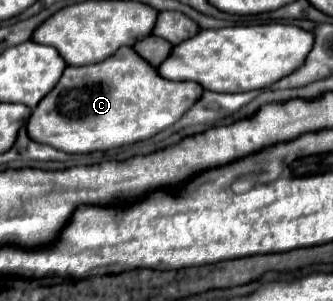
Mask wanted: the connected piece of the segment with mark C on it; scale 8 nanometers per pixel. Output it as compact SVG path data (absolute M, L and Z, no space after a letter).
M123 46L113 54L113 58L107 58L99 64L89 66L69 66L65 74L61 76L61 82L37 104L33 110L27 134L41 144L53 146L63 152L73 154L87 154L87 152L105 152L111 148L135 144L141 140L147 140L161 130L173 126L177 120L181 120L183 114L187 114L203 96L203 86L197 82L173 82L159 76L157 68L151 66L147 60L143 60L131 46Z

